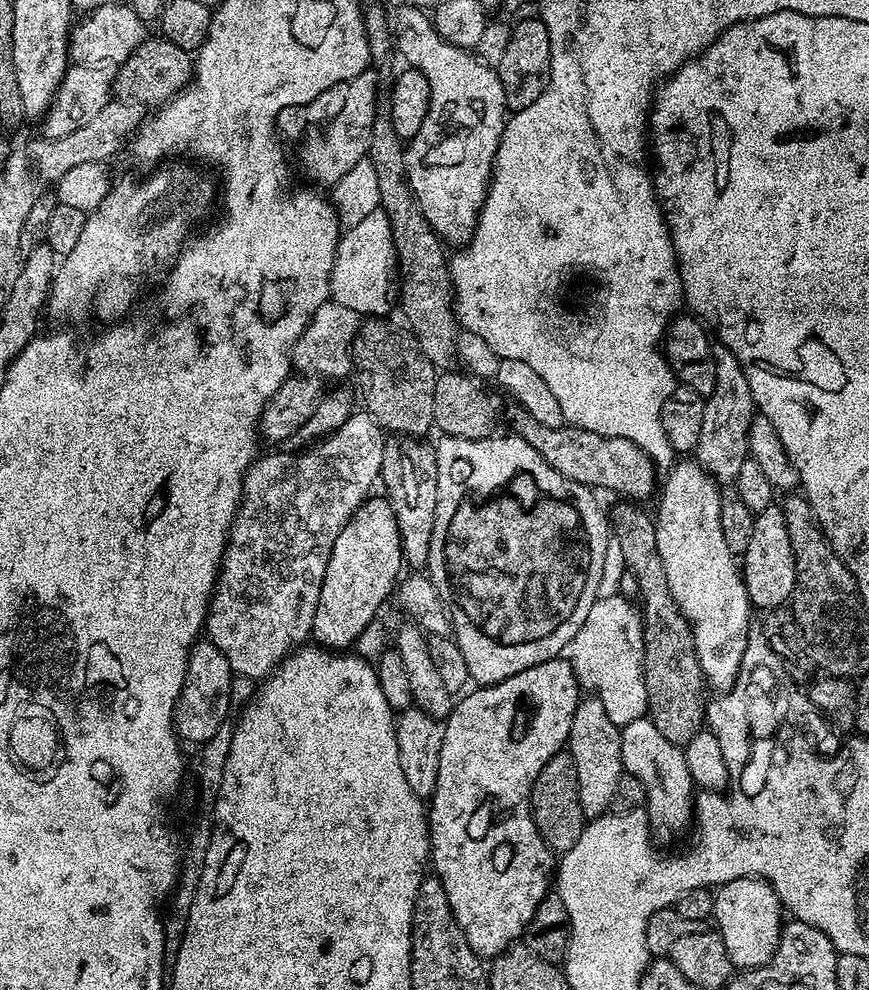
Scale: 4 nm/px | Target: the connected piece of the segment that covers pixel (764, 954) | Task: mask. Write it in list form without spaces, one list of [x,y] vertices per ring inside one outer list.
[[[738,876],[730,883],[715,889],[714,921],[720,932],[720,943],[732,962],[733,969],[760,968],[773,956],[784,925],[784,906],[776,892],[764,880]]]

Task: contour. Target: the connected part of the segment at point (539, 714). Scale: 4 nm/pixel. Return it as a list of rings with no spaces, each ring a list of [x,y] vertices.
[[[566,658],[548,660],[502,683],[473,690],[462,700],[457,699],[453,703],[443,725],[444,748],[440,750],[440,758],[442,762],[452,764],[452,768],[456,768],[456,764],[472,764],[472,768],[464,768],[464,776],[480,776],[480,780],[484,780],[484,784],[476,784],[476,788],[484,788],[484,812],[488,812],[488,828],[484,828],[484,852],[476,848],[480,872],[464,876],[468,884],[456,884],[456,888],[448,884],[446,896],[450,902],[452,892],[456,892],[456,904],[460,904],[460,908],[454,912],[460,912],[460,916],[454,918],[474,953],[490,960],[523,935],[538,905],[545,901],[548,888],[550,892],[556,858],[533,821],[532,790],[546,762],[567,745],[582,690],[579,677],[571,661]]]

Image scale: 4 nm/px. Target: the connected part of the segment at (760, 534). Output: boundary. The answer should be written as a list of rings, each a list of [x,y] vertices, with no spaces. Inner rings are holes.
[[[776,506],[755,513],[755,518],[754,530],[752,531],[752,537],[750,537],[750,546],[746,546],[742,557],[742,575],[744,585],[748,591],[748,601],[751,602],[753,609],[756,610],[760,610],[760,608],[764,608],[763,610],[782,608],[791,601],[792,591],[795,586],[795,554],[791,548],[787,520],[783,511]]]

